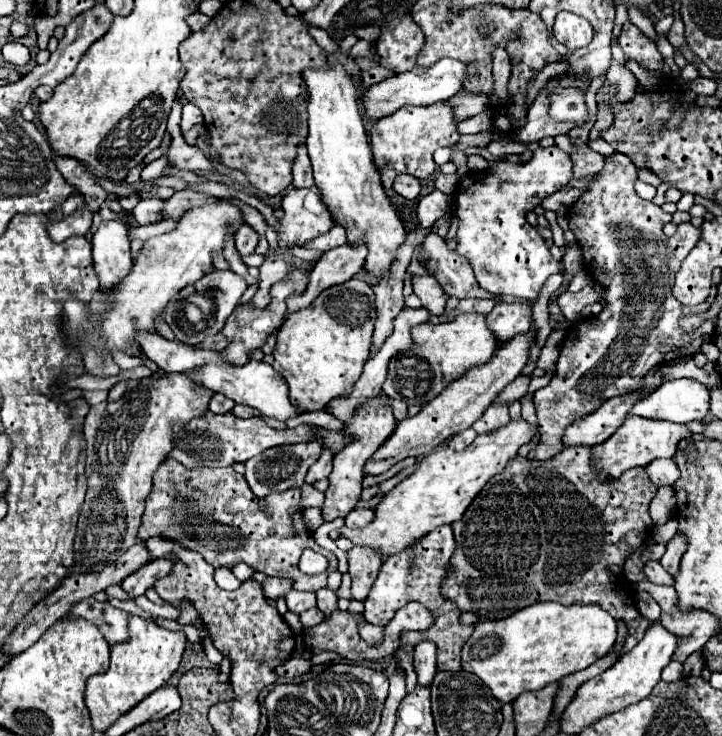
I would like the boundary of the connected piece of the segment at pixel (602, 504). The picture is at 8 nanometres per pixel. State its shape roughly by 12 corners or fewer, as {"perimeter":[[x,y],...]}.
{"perimeter":[[519,455],[451,525],[443,597],[481,621],[539,601],[625,621],[653,535],[643,467]]}

